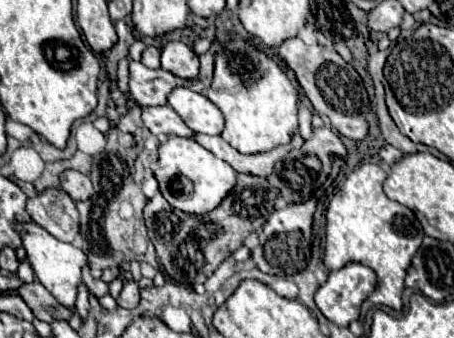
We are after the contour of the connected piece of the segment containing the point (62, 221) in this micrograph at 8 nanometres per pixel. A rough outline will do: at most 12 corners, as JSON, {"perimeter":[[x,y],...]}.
{"perimeter":[[50,187],[26,211],[60,241],[80,231],[76,205]]}

